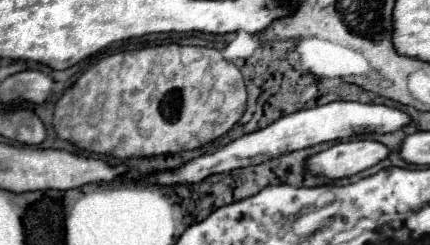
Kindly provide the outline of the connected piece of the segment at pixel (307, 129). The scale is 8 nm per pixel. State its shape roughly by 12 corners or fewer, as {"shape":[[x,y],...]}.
{"shape":[[330,102],[284,116],[150,182],[200,182],[320,142],[414,120],[386,104]]}

